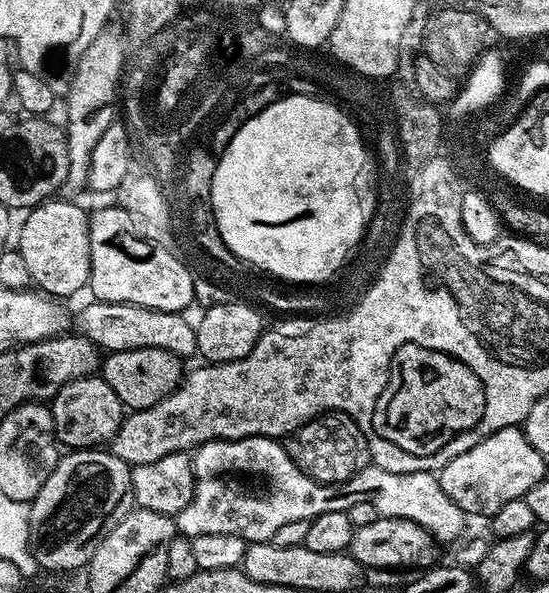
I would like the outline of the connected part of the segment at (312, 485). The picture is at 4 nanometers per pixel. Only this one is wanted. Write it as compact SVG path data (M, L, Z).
M215 438L213 442L205 442L203 446L197 447L193 451L192 461L194 463L194 495L188 504L179 514L173 515L174 524L177 533L183 538L195 538L196 536L223 535L238 536L243 538L246 543L252 542L268 542L274 539L277 530L283 524L292 524L292 520L304 520L309 522L310 519L320 516L324 512L340 512L352 508L352 504L364 504L365 502L375 503L378 507L379 515L383 518L399 518L400 520L412 520L416 524L420 524L420 528L424 528L434 537L434 541L439 544L445 542L454 542L466 530L466 521L468 515L466 511L459 508L452 500L448 500L448 496L444 492L444 488L440 488L438 483L438 475L434 472L408 472L401 474L400 472L384 472L384 468L376 468L374 465L365 466L360 472L356 472L348 480L343 482L321 483L312 480L303 470L292 460L292 456L288 456L285 445L277 438Z

